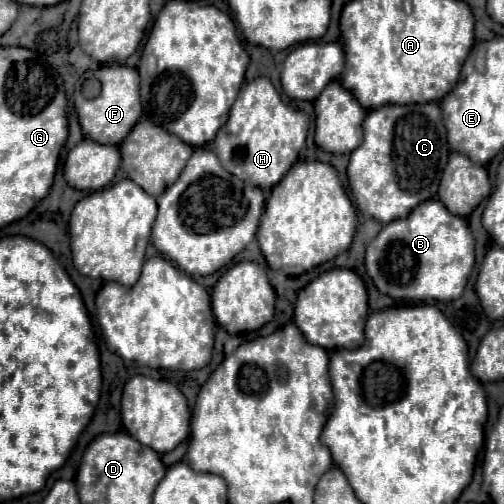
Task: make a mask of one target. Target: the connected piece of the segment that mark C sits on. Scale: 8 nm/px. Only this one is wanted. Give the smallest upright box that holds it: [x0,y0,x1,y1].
[347,102,447,224]

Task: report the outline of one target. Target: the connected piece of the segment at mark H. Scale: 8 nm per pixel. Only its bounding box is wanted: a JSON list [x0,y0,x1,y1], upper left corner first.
[213,76,309,190]

